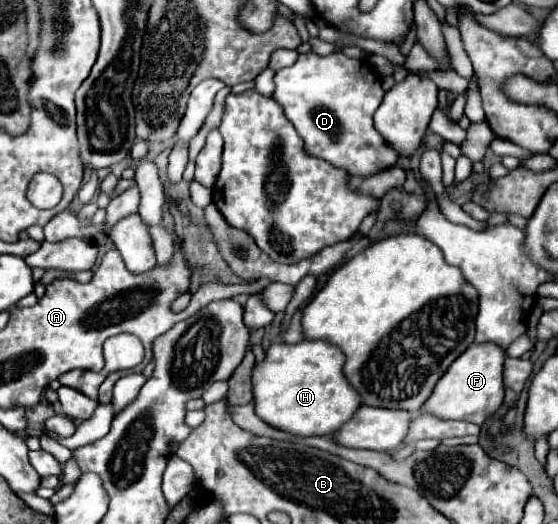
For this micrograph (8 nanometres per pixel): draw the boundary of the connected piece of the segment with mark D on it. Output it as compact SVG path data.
M302 53L294 65L284 67L274 75L274 83L276 89L272 99L300 133L310 155L344 167L352 177L370 177L396 165L398 151L388 147L372 121L372 115L384 97L384 89L380 85L380 75L368 61L358 61L344 53L330 53L326 57Z

